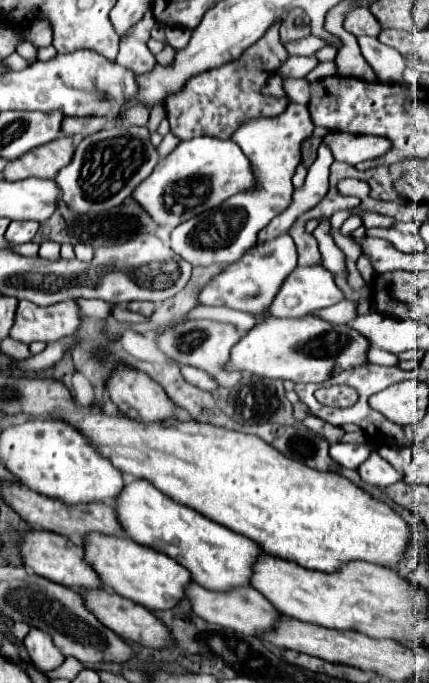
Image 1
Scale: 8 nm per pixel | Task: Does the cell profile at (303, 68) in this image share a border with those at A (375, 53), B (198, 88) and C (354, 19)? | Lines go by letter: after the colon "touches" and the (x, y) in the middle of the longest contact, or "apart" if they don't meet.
A: apart
B: touches (283, 63)
C: apart

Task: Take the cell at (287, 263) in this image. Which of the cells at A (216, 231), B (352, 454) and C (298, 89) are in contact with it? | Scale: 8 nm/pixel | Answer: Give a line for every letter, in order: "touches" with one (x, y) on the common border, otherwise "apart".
A: touches (241, 255)
B: apart
C: apart

